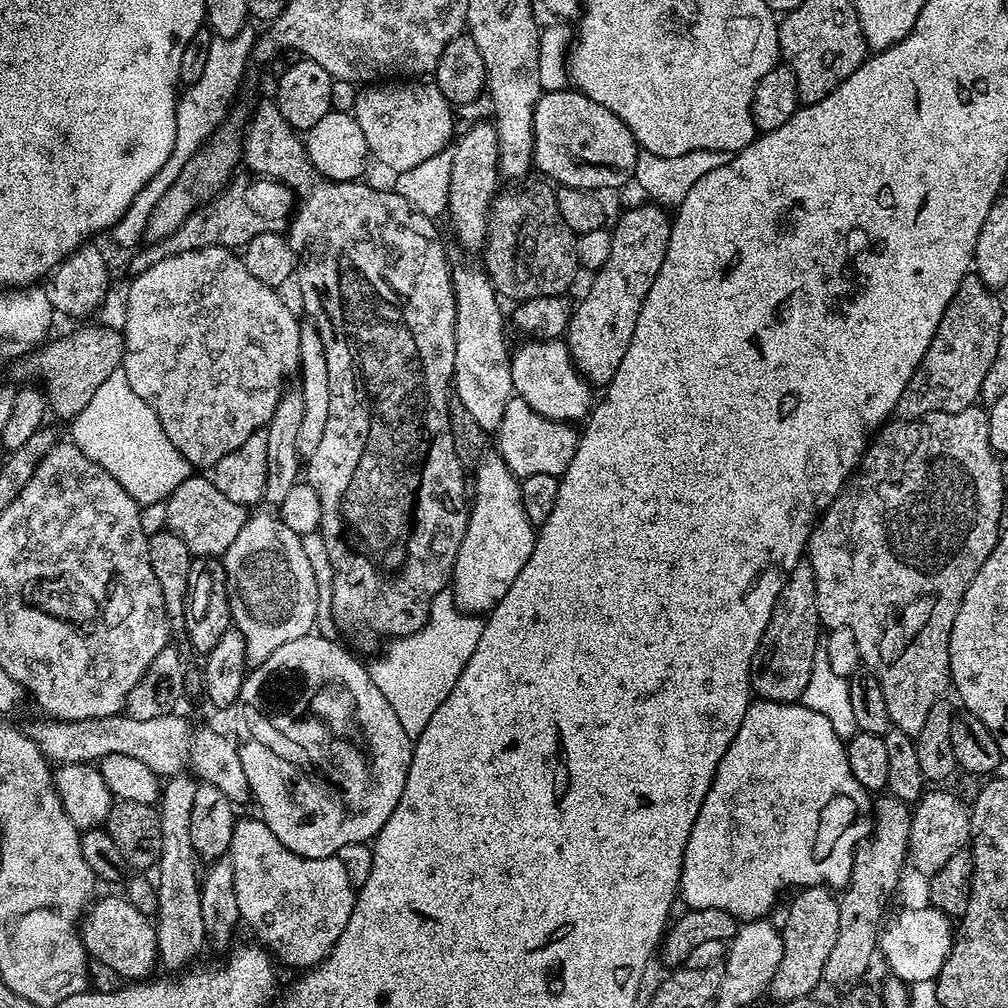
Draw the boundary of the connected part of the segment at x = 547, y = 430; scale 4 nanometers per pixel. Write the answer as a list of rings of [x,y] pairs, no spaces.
[[[513,395],[506,406],[506,414],[494,433],[494,444],[498,447],[498,455],[510,466],[510,470],[523,478],[530,474],[550,474],[557,478],[563,476],[566,466],[570,466],[570,458],[574,458],[574,450],[580,441],[577,429],[563,420],[551,420],[526,403],[521,396]]]

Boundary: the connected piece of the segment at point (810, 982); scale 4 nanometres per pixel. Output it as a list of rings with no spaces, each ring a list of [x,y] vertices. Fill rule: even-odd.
[[[823,886],[801,888],[795,893],[792,905],[788,908],[788,917],[782,923],[782,960],[778,962],[778,970],[774,970],[774,978],[770,982],[768,992],[776,1002],[793,1000],[803,996],[811,997],[816,987],[821,987],[824,979],[826,958],[838,936],[839,899],[833,889]]]

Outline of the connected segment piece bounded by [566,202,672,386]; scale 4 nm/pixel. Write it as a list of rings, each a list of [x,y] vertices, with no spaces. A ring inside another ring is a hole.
[[[643,202],[637,208],[628,208],[620,216],[616,225],[611,225],[612,241],[610,242],[610,258],[591,277],[592,285],[588,293],[581,298],[572,309],[572,317],[568,323],[566,343],[572,361],[580,375],[593,386],[606,386],[614,378],[618,365],[626,354],[626,346],[630,346],[630,338],[634,338],[634,326],[638,326],[638,314],[642,310],[642,302],[646,294],[650,294],[650,286],[654,286],[654,278],[658,278],[658,270],[662,270],[662,262],[666,258],[666,246],[670,242],[672,221],[669,213],[655,202]]]

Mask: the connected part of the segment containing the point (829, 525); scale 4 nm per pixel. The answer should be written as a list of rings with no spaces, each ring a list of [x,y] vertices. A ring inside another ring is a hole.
[[[973,406],[957,412],[931,412],[917,420],[893,419],[873,435],[856,471],[849,476],[843,490],[836,495],[836,501],[823,509],[824,517],[822,512],[808,537],[806,559],[814,570],[820,623],[828,630],[848,628],[850,634],[854,634],[863,667],[880,679],[882,694],[886,694],[886,710],[890,710],[892,727],[902,730],[902,734],[915,737],[926,723],[930,706],[941,700],[945,695],[944,691],[949,691],[952,623],[958,614],[958,606],[962,606],[962,598],[970,582],[974,582],[974,574],[978,574],[978,570],[982,570],[982,562],[990,558],[1002,531],[1000,519],[1004,516],[1004,468],[1000,464],[1003,464],[1001,457],[990,446],[988,414],[983,407],[980,409],[980,406]]]

